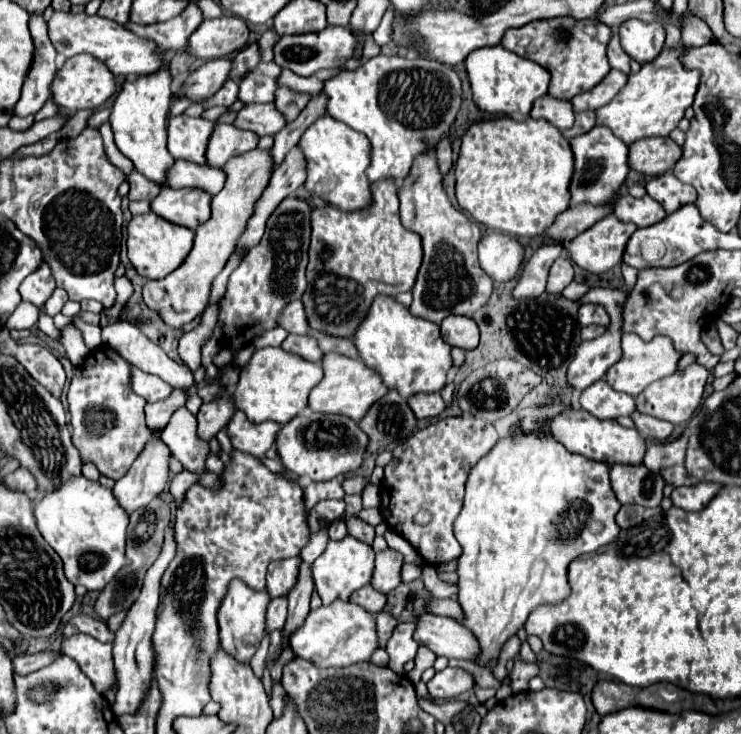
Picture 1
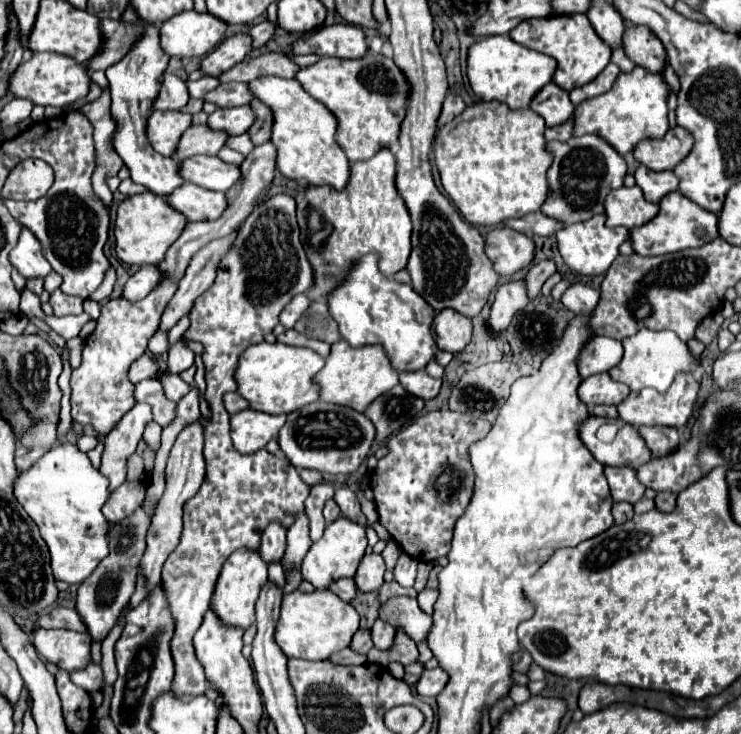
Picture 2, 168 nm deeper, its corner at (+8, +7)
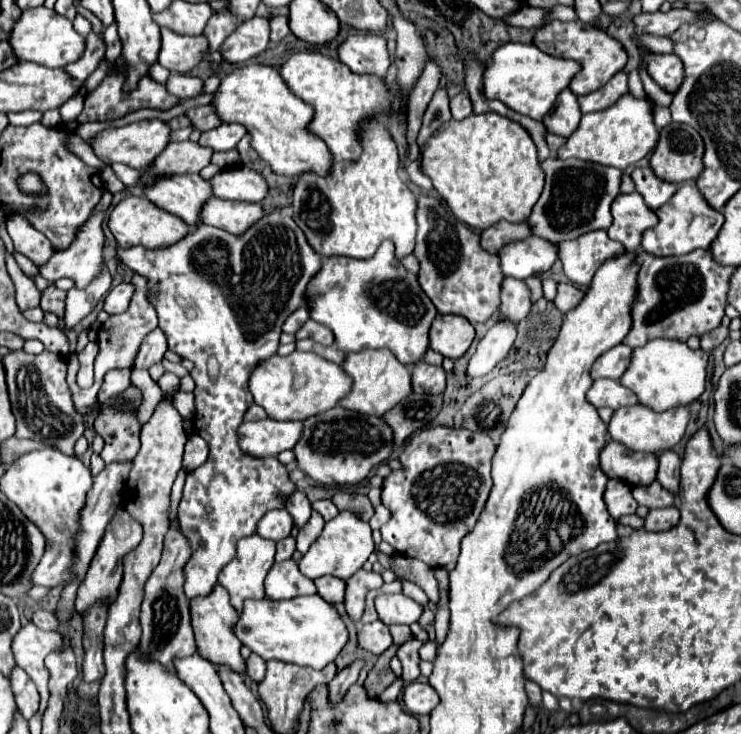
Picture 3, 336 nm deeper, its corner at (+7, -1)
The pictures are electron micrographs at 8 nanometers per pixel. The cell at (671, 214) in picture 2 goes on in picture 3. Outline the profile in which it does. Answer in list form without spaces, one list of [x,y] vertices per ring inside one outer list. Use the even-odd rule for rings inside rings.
[[[695,184],[679,186],[677,192],[673,194],[673,198],[669,198],[669,202],[665,202],[665,206],[655,210],[655,214],[657,214],[659,222],[657,222],[657,226],[645,230],[643,242],[641,242],[641,248],[655,256],[679,256],[679,254],[693,252],[697,248],[707,250],[711,246],[711,242],[715,240],[719,228],[723,226],[723,214],[705,202],[705,198],[701,196],[701,192]]]

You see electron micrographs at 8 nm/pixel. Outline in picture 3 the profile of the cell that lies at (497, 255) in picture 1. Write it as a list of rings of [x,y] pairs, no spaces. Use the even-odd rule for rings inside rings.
[[[529,236],[519,242],[503,246],[499,252],[501,268],[505,276],[525,280],[547,272],[559,258],[559,246],[537,236]]]

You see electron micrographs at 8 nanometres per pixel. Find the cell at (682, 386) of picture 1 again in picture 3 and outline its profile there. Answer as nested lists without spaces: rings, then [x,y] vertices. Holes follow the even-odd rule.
[[[637,404],[637,406],[615,410],[609,424],[607,424],[607,432],[615,442],[623,444],[625,448],[629,448],[633,452],[653,452],[655,454],[655,452],[673,448],[683,438],[687,422],[689,422],[689,410],[685,406],[657,414],[657,412],[649,410],[647,406]]]

